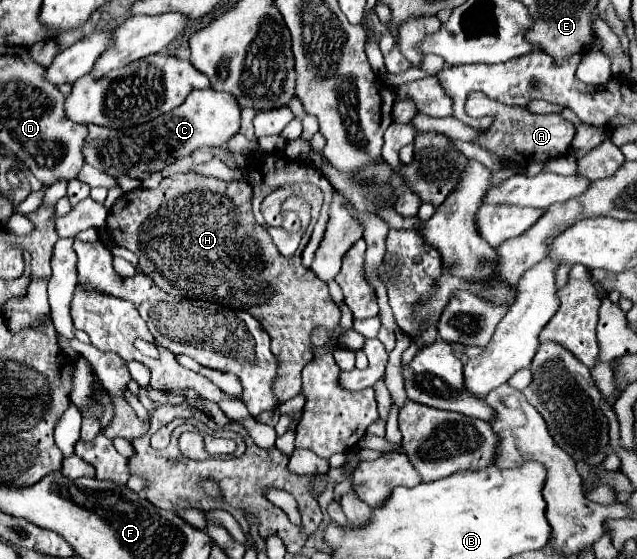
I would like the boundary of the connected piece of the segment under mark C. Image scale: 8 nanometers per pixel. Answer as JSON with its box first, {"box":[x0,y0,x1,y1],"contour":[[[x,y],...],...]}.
{"box":[84,89,240,179],"contour":[[[202,89],[192,91],[180,107],[166,115],[160,115],[150,123],[126,131],[116,131],[98,125],[88,125],[88,129],[90,133],[84,145],[86,163],[112,177],[128,175],[132,179],[142,179],[142,175],[162,171],[178,157],[188,157],[196,149],[224,147],[228,139],[232,139],[240,129],[240,107],[228,93]]]}

